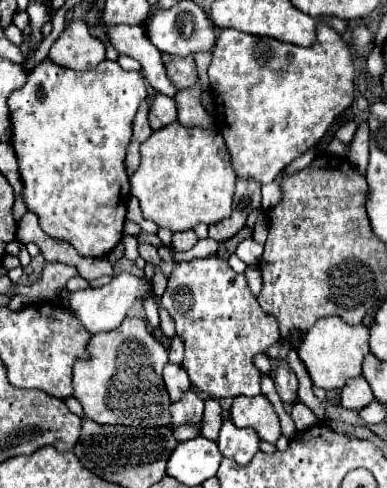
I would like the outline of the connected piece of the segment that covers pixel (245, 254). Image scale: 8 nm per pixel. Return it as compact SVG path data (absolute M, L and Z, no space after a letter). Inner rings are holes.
M244 239L238 247L236 247L236 255L246 263L246 265L256 265L260 261L262 255L262 245L256 243L254 239Z

